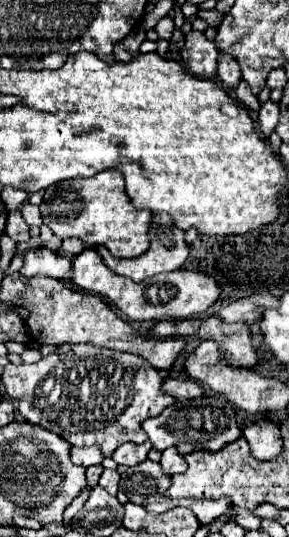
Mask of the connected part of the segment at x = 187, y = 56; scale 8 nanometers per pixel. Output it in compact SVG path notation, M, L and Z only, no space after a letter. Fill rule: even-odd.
M191 31L185 37L181 59L191 75L215 79L217 77L217 57L219 57L219 49L215 47L213 41L207 41L203 33Z

